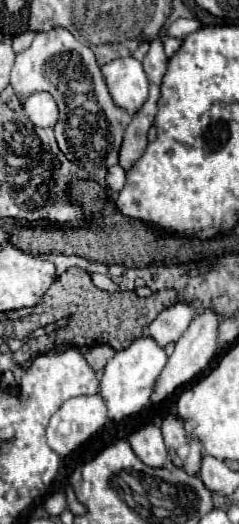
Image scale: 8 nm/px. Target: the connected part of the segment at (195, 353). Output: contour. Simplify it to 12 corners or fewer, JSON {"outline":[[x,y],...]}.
{"outline":[[195,316],[177,340],[151,396],[171,396],[209,366],[223,316]]}

